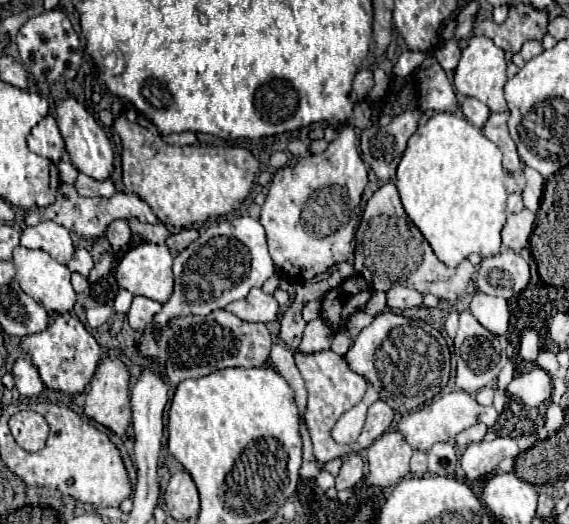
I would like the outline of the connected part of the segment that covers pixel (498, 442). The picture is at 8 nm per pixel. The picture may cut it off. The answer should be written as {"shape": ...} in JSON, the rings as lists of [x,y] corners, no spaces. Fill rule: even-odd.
{"shape":[[[497,437],[495,441],[471,443],[461,457],[461,469],[467,479],[481,479],[495,471],[497,463],[505,457],[517,457],[519,447],[511,437]]]}

